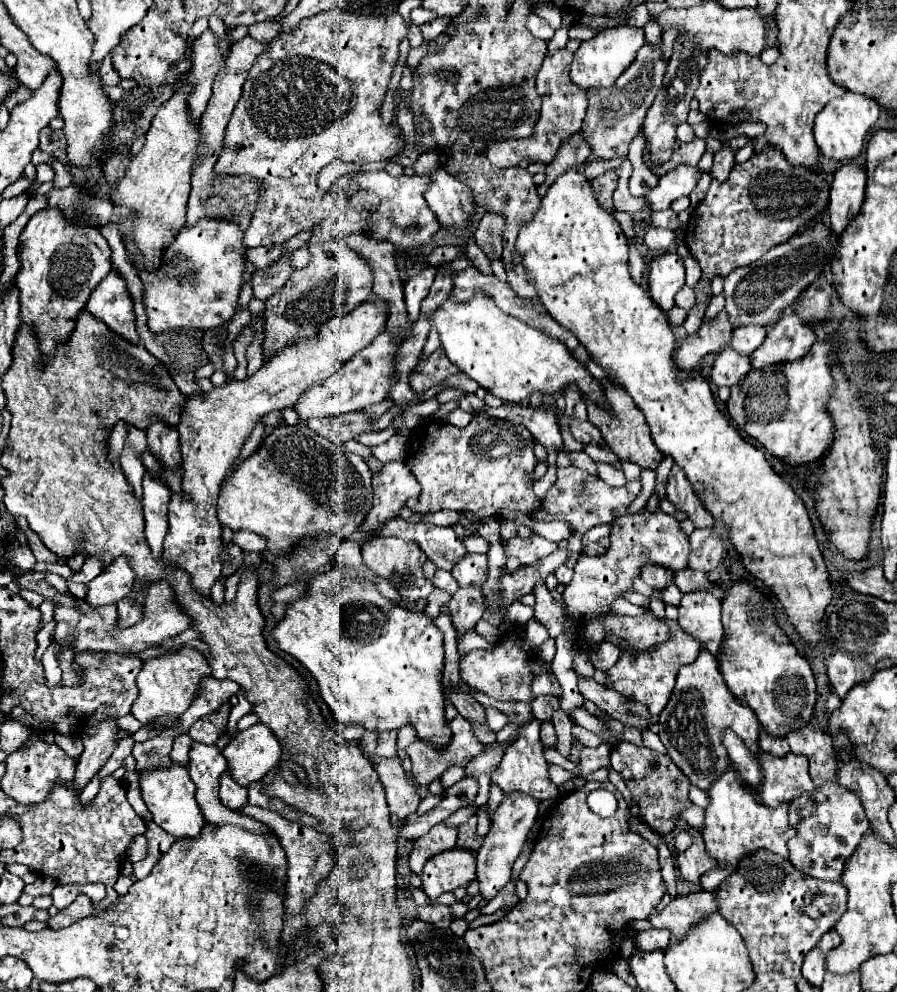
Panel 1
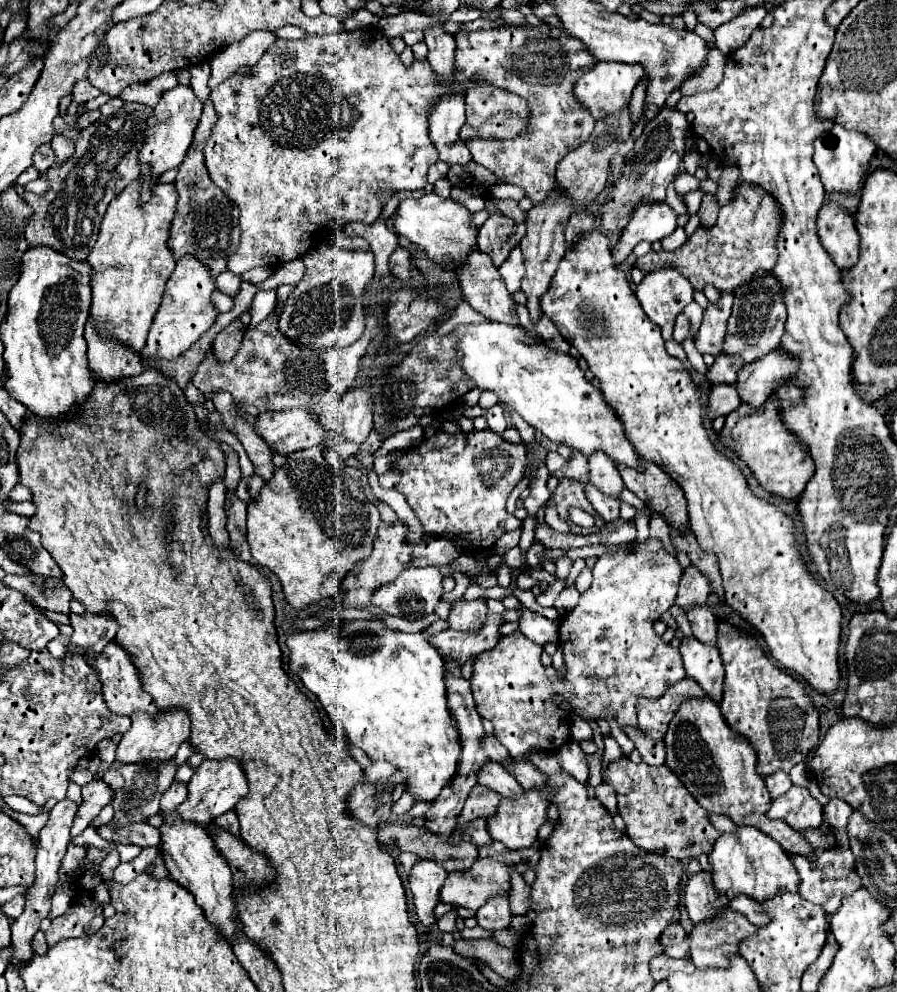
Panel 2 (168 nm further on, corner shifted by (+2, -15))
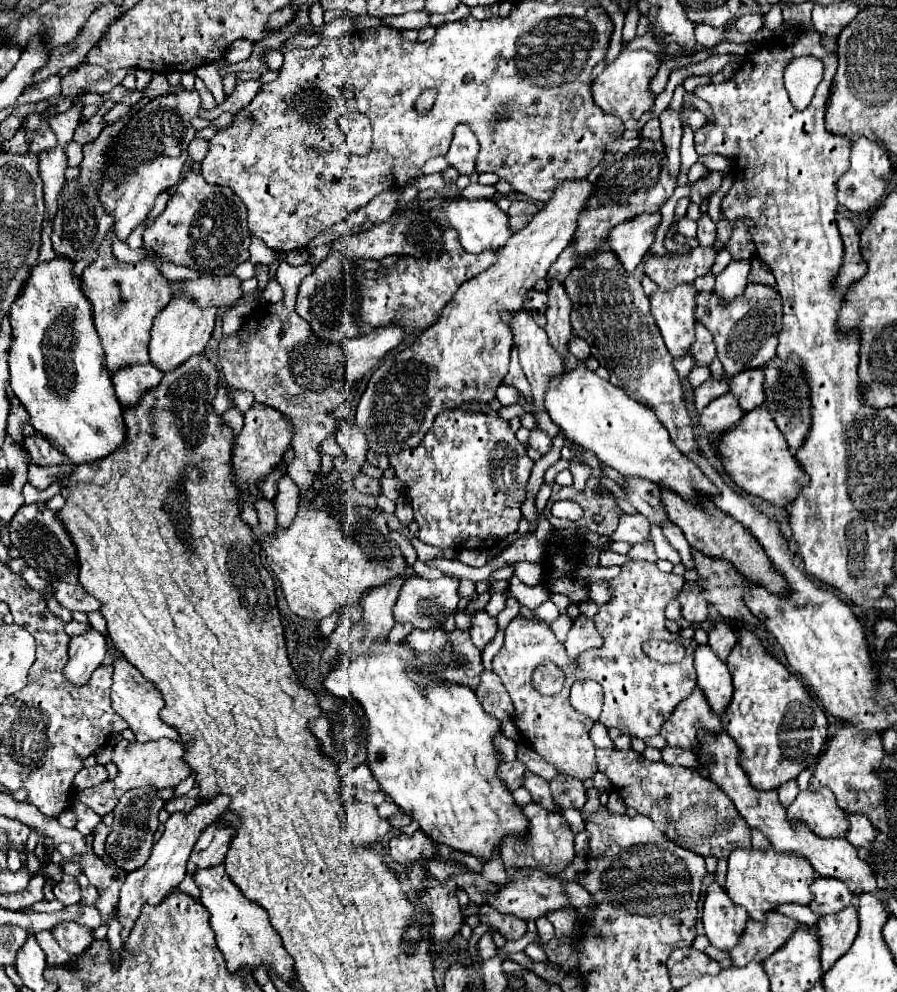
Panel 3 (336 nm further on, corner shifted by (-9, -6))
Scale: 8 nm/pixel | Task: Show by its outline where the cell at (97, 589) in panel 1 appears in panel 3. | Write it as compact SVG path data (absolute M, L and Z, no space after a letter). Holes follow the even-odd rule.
M92 626L86 632L72 636L68 648L70 662L66 664L64 670L66 678L76 686L86 684L90 680L90 674L102 664L106 652L108 652L108 638Z

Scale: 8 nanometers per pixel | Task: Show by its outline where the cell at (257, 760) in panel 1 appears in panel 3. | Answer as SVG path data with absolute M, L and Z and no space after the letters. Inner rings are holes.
M218 794L214 798L208 798L206 802L198 802L194 806L194 810L190 810L190 814L178 814L174 812L168 822L164 824L164 834L162 838L154 844L152 854L146 862L146 866L128 872L126 882L120 890L120 900L118 900L118 910L120 910L120 922L122 922L122 940L126 940L134 920L138 918L140 910L144 904L158 904L160 900L164 900L164 896L168 896L186 876L186 862L190 858L190 850L194 848L194 842L198 840L198 834L202 834L202 830L206 830L206 826L214 824L216 818L220 818L224 814L224 810L228 810L230 804L230 796L226 794Z

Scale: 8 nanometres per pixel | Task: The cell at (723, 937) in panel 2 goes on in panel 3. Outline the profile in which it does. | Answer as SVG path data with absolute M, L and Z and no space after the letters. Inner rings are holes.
M778 912L766 914L766 922L754 922L748 918L746 930L740 934L738 946L728 950L730 960L734 966L746 966L748 962L764 962L772 952L776 952L786 938L796 930L798 922L792 918L786 918Z

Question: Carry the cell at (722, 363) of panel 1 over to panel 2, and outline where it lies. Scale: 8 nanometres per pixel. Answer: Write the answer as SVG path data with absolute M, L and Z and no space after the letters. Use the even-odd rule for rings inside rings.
M713 385L707 401L707 417L713 421L717 417L727 417L741 405L735 385Z

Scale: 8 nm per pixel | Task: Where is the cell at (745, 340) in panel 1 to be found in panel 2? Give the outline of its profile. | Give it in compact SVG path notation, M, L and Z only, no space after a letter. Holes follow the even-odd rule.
M719 355L715 363L707 371L707 383L709 385L721 385L721 383L735 383L737 373L741 369L739 357L729 357L729 355Z

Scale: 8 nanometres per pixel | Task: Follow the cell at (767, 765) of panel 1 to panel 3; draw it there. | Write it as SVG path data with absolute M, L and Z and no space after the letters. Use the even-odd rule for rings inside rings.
M804 790L796 796L796 800L788 806L788 816L804 820L810 830L824 838L844 838L848 832L848 816L836 804L836 798L830 790Z

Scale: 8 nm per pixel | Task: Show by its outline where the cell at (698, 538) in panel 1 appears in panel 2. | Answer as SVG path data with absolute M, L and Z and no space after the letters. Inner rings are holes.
M693 565L683 571L681 583L679 583L679 595L675 599L675 605L683 611L693 609L695 605L703 605L709 595L709 581L705 575L701 575Z

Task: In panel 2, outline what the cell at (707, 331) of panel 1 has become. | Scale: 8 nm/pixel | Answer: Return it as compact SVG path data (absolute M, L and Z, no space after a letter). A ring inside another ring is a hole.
M721 291L719 301L709 303L705 307L703 323L701 323L699 335L695 339L695 345L701 353L711 353L715 357L721 355L727 319L731 317L731 305L733 305L733 291Z

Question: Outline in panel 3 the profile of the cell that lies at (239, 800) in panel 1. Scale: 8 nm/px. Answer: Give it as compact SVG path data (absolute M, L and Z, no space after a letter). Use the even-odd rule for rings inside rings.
M228 812L222 816L222 820L218 824L214 824L214 826L210 826L210 830L206 828L202 832L202 836L194 844L194 850L190 854L190 860L188 860L188 872L186 872L188 876L184 882L180 882L178 890L188 892L194 898L200 896L200 890L196 888L196 884L192 880L194 870L208 868L208 866L222 862L226 856L226 850L230 848L230 838L234 838L238 828L240 828L238 816L234 812Z

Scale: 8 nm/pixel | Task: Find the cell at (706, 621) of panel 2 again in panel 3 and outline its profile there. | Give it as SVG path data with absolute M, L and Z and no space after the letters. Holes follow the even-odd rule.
M712 620L712 630L708 632L708 644L714 648L718 658L726 660L730 650L734 648L736 640L738 640L738 634L732 630L730 624L726 624L722 620Z

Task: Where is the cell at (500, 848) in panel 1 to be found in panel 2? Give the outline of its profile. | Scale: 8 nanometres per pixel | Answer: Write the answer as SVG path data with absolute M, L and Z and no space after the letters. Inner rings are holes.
M495 897L489 903L485 903L477 913L475 919L479 927L487 931L499 931L509 929L511 925L511 911L509 911L509 899L507 897Z

